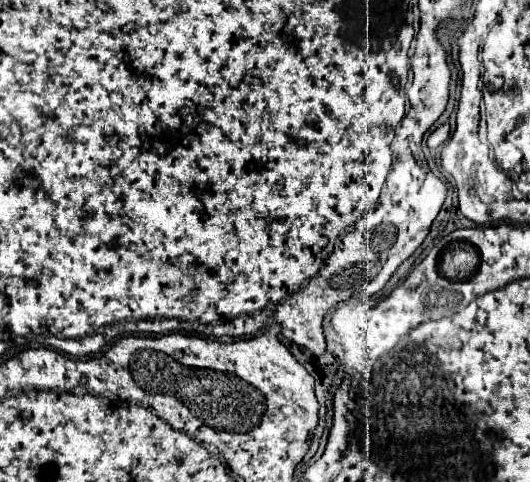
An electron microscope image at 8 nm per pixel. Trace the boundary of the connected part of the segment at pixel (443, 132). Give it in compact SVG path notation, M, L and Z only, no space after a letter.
M441 124L441 126L435 128L435 130L431 132L431 136L427 138L427 146L429 146L431 150L435 150L435 148L439 148L443 142L447 142L447 138L449 138L449 124Z

